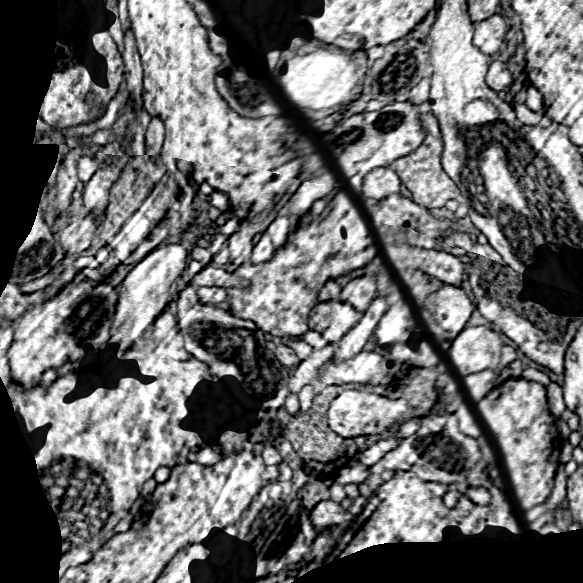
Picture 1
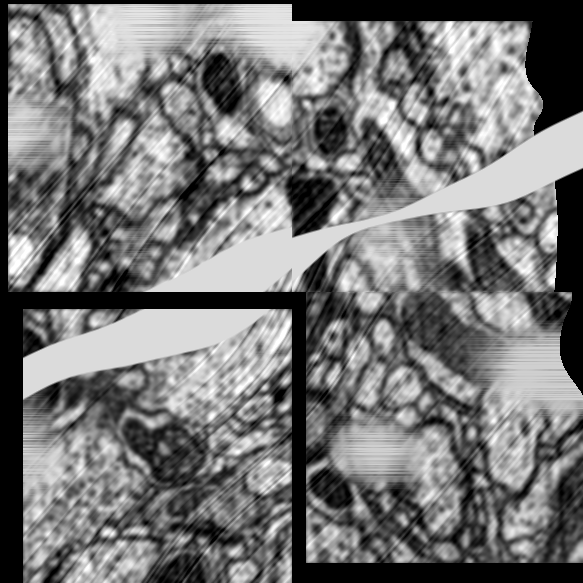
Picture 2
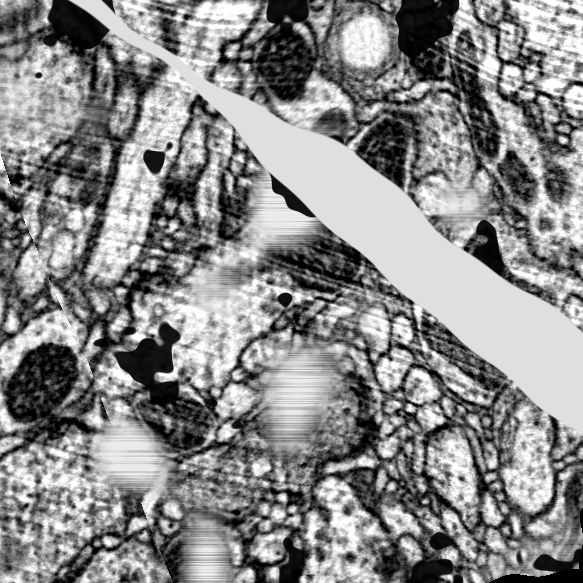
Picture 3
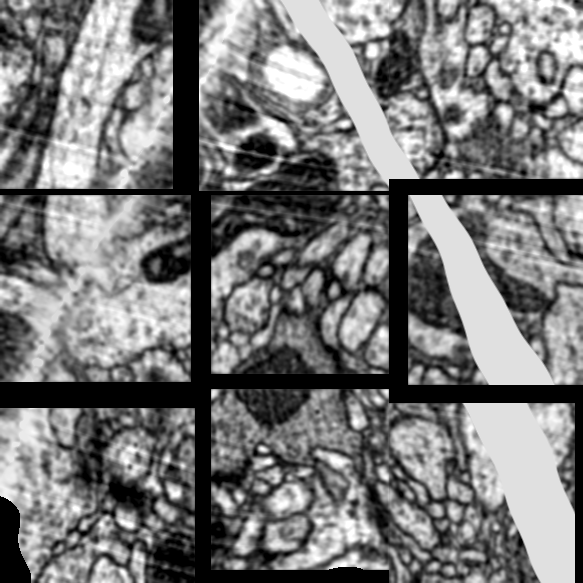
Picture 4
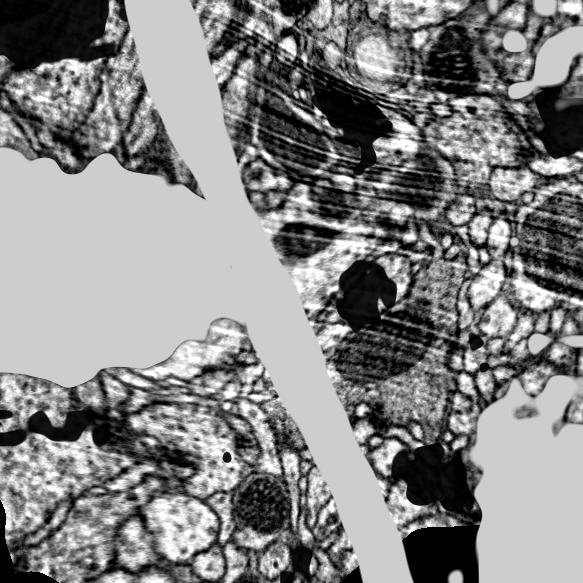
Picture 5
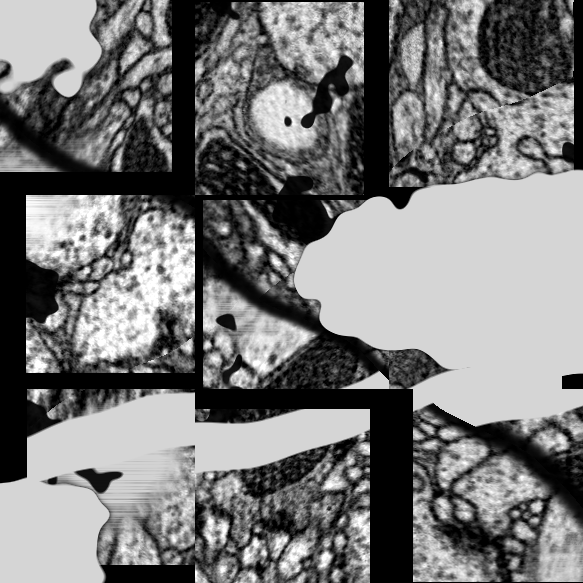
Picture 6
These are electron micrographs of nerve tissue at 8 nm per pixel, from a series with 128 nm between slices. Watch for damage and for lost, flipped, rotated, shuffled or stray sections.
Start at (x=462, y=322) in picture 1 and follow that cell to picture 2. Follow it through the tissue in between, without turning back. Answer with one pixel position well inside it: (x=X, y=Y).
(x=385, y=338)

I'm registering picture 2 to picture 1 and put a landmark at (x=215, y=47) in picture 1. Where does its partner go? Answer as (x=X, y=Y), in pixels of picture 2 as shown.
(x=155, y=72)

